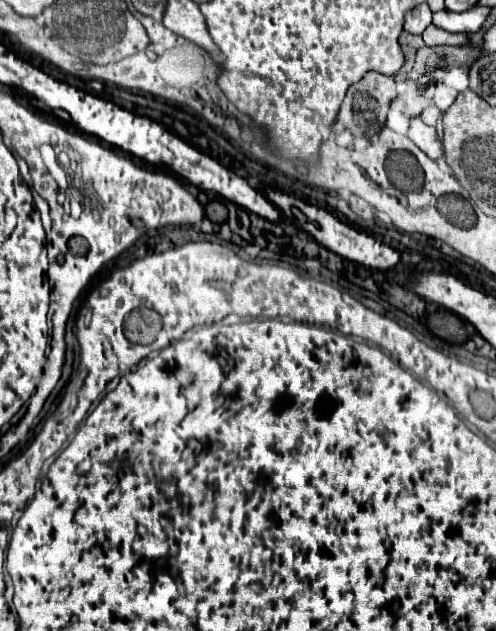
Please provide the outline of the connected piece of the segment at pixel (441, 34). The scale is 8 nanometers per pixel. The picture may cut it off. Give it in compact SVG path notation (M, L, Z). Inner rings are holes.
M429 25L425 31L423 31L423 41L427 47L435 47L435 45L465 45L467 43L467 35L465 33L449 33L449 31L443 31L435 25Z

